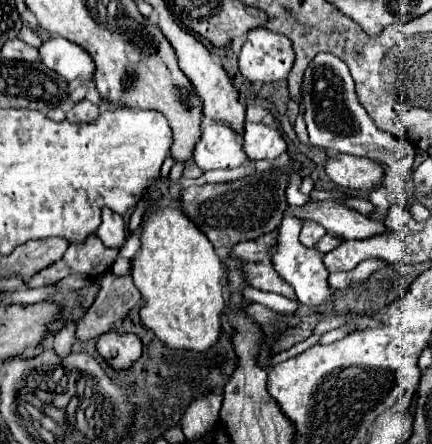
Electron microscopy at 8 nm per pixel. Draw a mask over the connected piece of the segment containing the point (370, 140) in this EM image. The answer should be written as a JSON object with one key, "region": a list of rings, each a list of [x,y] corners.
{"region":[[[319,52],[305,70],[301,92],[303,92],[301,94],[303,120],[307,124],[309,140],[313,146],[371,158],[383,164],[385,168],[399,172],[405,181],[410,179],[415,146],[407,144],[407,140],[399,140],[375,128],[367,110],[359,104],[359,98],[355,92],[355,80],[351,78],[349,68],[343,60],[339,60],[335,54]]]}

